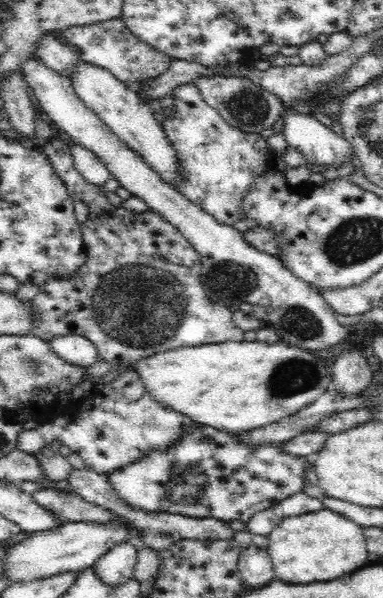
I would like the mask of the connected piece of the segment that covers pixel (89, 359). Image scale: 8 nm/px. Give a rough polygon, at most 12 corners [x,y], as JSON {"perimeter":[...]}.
{"perimeter":[[57,335],[51,352],[74,367],[98,361],[97,348],[80,335]]}

